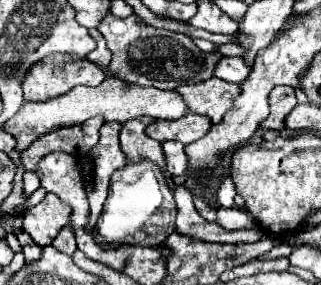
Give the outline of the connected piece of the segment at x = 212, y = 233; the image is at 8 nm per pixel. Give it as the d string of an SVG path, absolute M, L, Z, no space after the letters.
M176 185L172 193L174 193L176 205L178 205L176 227L184 235L190 235L194 239L220 241L220 243L256 243L262 237L262 231L258 227L240 229L240 231L226 231L226 229L218 227L216 223L206 221L196 211L196 207L192 203L192 195L184 185Z

